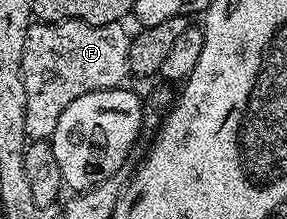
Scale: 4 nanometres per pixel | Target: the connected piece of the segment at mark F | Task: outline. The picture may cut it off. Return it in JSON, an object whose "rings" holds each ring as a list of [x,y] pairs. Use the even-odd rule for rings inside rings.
{"rings":[[[67,19],[61,23],[42,23],[33,22],[28,29],[26,37],[26,45],[24,46],[24,56],[22,57],[22,77],[26,85],[26,133],[29,140],[32,141],[48,141],[51,140],[54,133],[54,125],[58,125],[58,117],[62,117],[62,109],[66,109],[66,105],[70,105],[70,101],[74,101],[78,97],[82,97],[86,93],[94,93],[95,91],[105,91],[111,87],[121,86],[125,82],[124,78],[129,78],[128,58],[130,57],[130,47],[132,40],[130,31],[124,28],[120,23],[107,23],[106,25],[90,25],[83,23],[77,19]]]}

